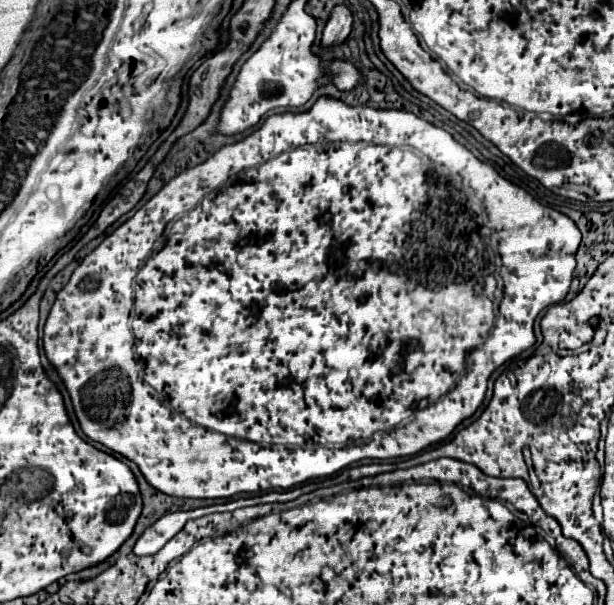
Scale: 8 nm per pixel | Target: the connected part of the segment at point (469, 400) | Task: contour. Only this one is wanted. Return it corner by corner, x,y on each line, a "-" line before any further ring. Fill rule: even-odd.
320,96
310,110
268,116
258,130
238,142
222,146
202,164
180,172
140,210
136,210
130,220
116,228
96,250
92,250
82,260
70,282
58,292
44,326
42,346
48,362
54,366
72,398
82,432
90,440
100,442
108,450
132,460
152,488
176,498
202,500
232,498
236,494
256,494
268,490
288,490
306,480
332,476
352,466
357,460
407,458
444,440
458,424
462,424
480,408
486,396
490,374
506,360
534,346
534,320
542,308
558,304
566,298
576,268
574,254
578,246
580,230
574,220
554,208
536,202
526,190
502,178
490,164
480,162
446,130
414,116
412,112
348,106
342,100
-
498,252
502,252
504,296
500,300
496,322
492,302
498,288
494,278
498,272
-
260,444
282,444
290,448
262,448
-
312,444
362,444
362,448
306,448

